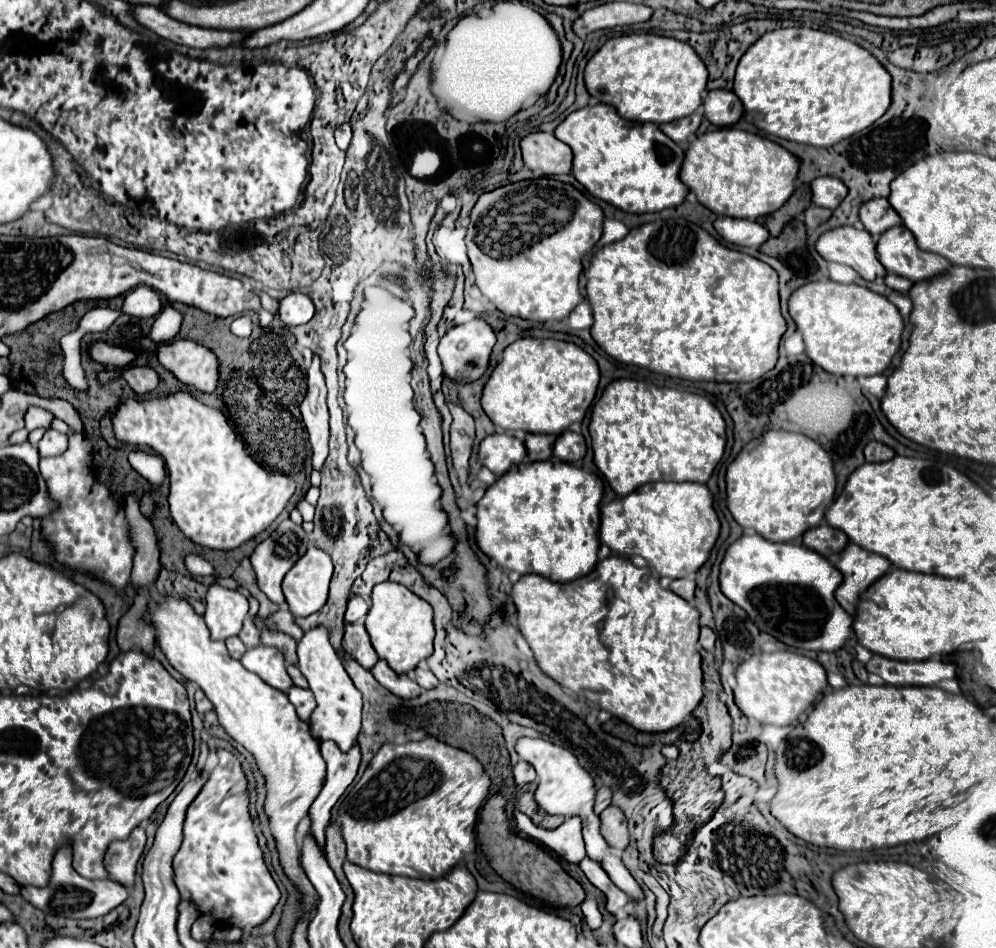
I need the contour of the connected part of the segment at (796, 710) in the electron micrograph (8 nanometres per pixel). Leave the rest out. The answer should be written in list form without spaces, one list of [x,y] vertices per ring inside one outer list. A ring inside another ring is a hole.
[[[794,652],[752,656],[742,666],[738,666],[736,680],[738,684],[734,688],[734,700],[738,708],[742,708],[742,714],[762,724],[774,726],[794,724],[800,714],[816,700],[816,696],[828,690],[828,676],[824,666],[808,656]]]

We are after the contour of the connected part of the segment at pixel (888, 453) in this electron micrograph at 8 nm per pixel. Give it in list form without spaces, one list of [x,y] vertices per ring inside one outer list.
[[[870,442],[866,448],[864,448],[864,456],[866,456],[866,462],[884,462],[884,460],[890,460],[896,456],[896,452],[882,444],[882,442]]]

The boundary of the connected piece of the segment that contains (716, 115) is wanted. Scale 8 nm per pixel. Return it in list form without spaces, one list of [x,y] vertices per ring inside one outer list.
[[[710,90],[704,96],[704,116],[714,126],[732,126],[740,120],[744,106],[732,90]]]

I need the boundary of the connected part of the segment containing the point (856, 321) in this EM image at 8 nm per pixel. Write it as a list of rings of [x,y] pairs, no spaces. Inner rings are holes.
[[[832,280],[808,282],[792,294],[788,308],[804,338],[806,354],[830,374],[882,374],[890,366],[894,354],[900,350],[904,320],[898,308],[886,296],[868,288],[856,284],[838,284]]]

